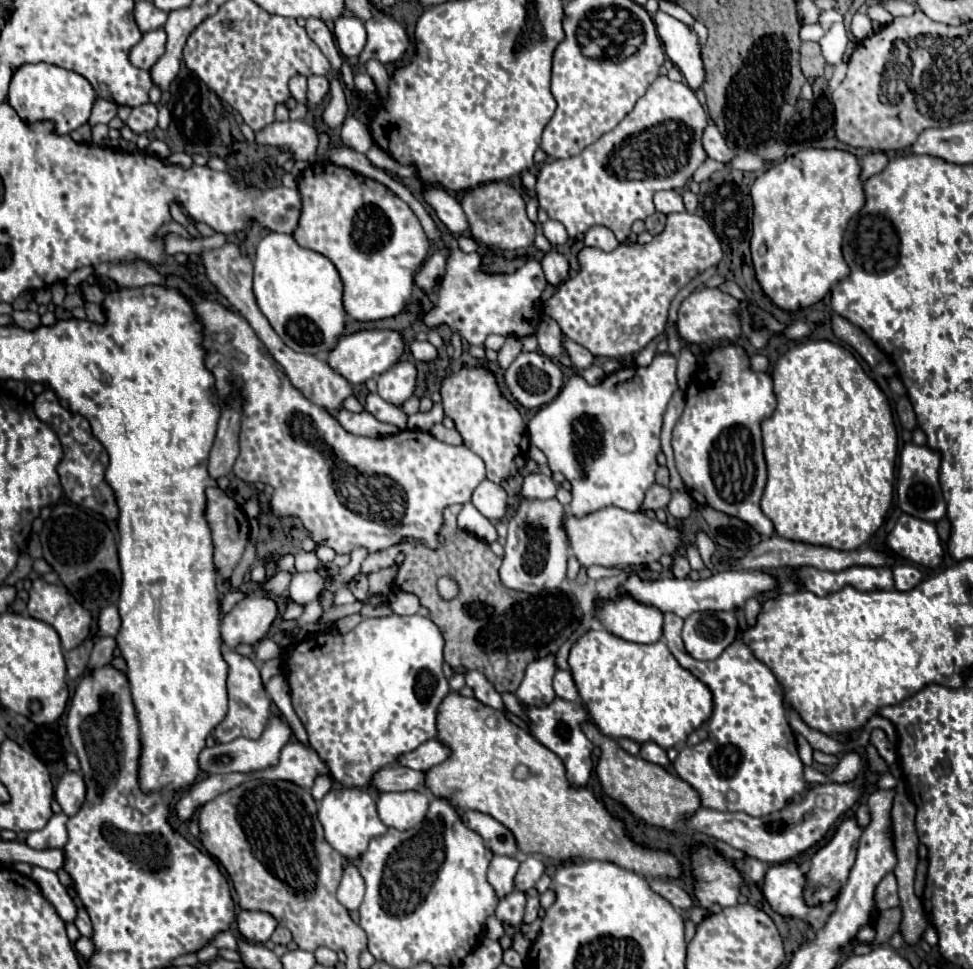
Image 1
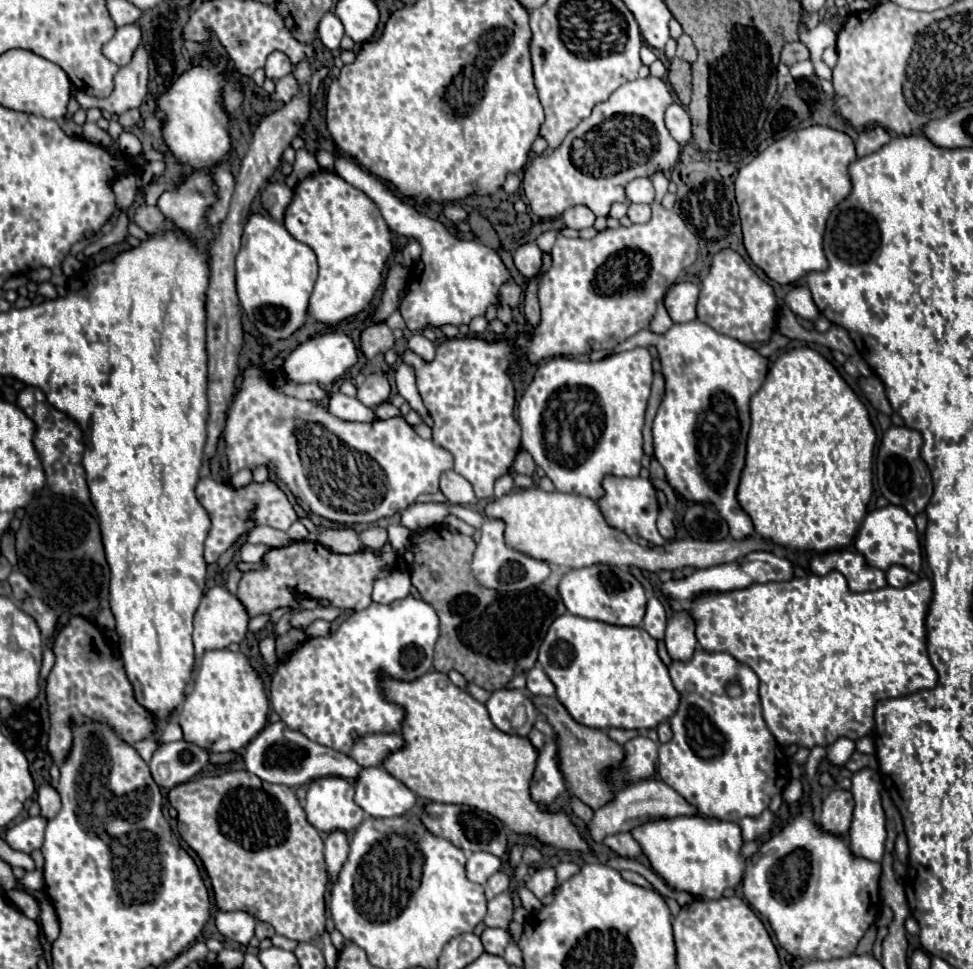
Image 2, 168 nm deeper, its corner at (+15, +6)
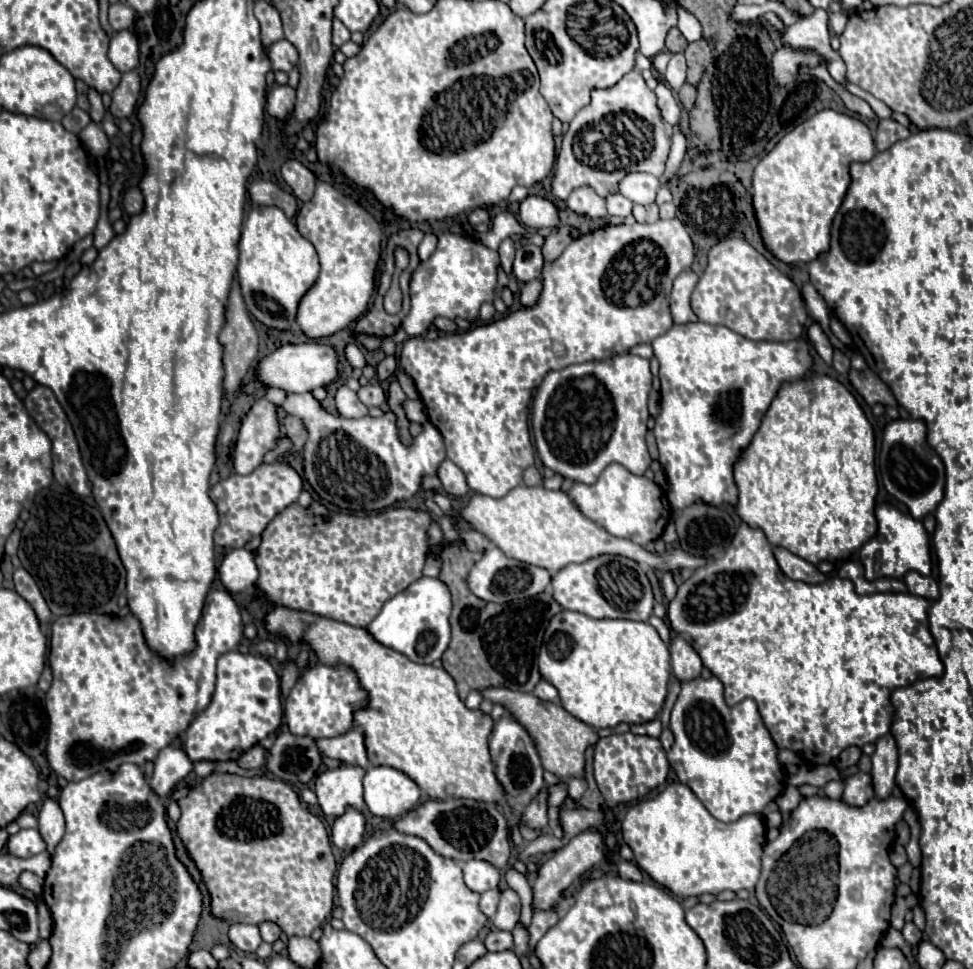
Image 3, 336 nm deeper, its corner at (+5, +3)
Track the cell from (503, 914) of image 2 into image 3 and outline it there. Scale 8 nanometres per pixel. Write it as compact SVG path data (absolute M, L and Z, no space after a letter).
M506 888L502 890L498 912L492 918L492 924L498 930L512 930L518 920L520 920L520 898L514 890Z

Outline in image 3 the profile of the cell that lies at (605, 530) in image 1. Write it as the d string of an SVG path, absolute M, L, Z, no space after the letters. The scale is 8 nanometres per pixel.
M518 486L512 488L504 498L490 498L482 494L474 494L468 506L462 510L466 522L470 522L478 532L486 534L506 556L516 558L526 564L534 564L546 568L550 572L558 572L568 564L582 564L590 558L612 554L632 558L638 564L646 564L662 572L674 573L682 568L700 568L710 562L710 558L692 556L682 548L670 548L664 552L648 552L644 546L626 540L614 538L594 520L586 518L574 500L562 490L544 490L542 486Z

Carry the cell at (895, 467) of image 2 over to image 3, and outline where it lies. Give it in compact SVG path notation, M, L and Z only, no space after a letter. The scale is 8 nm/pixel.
M896 420L886 426L878 456L878 470L884 488L908 506L916 520L934 512L944 496L944 464L926 442L926 424L922 420Z

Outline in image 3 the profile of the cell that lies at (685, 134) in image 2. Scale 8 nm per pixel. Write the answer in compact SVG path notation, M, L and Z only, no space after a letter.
M660 82L654 92L656 92L656 96L658 96L658 106L660 106L660 112L662 112L664 120L666 120L670 126L680 124L682 106L680 106L678 98L672 94L672 90Z

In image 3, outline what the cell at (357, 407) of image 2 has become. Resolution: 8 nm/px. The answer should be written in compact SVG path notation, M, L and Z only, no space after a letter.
M342 386L336 394L336 408L344 418L364 418L368 416L368 408L358 400L356 392L348 386Z

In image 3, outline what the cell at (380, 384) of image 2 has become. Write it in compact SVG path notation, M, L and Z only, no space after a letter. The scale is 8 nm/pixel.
M368 384L368 386L362 386L358 390L358 398L366 406L382 406L386 402L386 392L380 384Z

